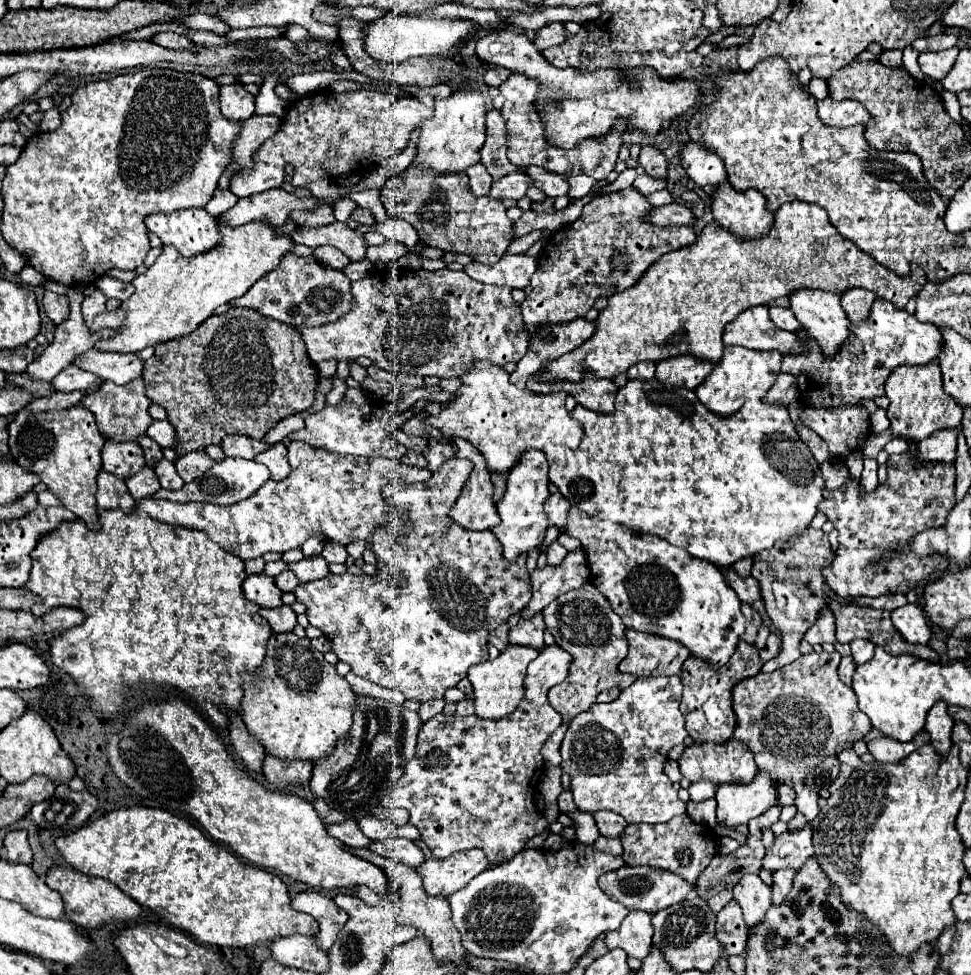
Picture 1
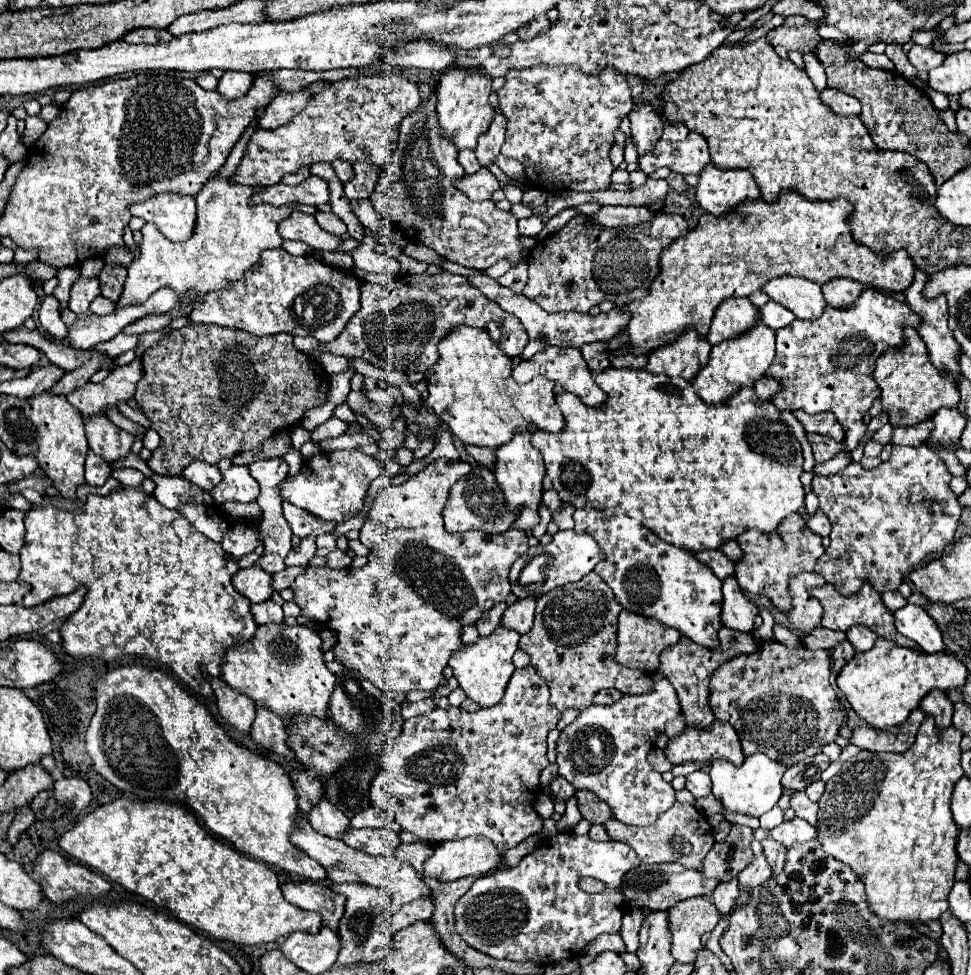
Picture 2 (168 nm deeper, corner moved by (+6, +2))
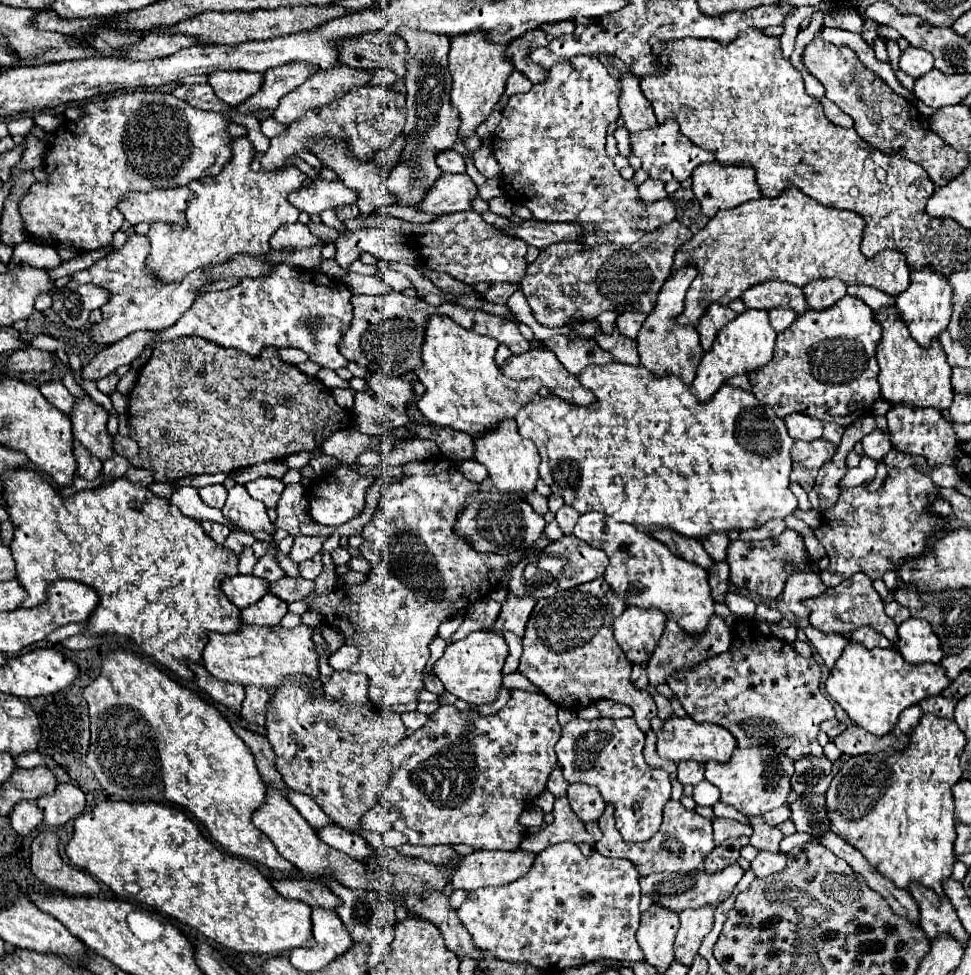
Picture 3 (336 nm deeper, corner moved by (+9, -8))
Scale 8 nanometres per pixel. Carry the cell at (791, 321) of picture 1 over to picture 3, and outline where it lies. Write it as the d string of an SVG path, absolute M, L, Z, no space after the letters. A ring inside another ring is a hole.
M788 306L786 308L772 308L768 312L770 316L770 326L776 330L776 332L784 332L794 320L796 320L796 312L790 310Z

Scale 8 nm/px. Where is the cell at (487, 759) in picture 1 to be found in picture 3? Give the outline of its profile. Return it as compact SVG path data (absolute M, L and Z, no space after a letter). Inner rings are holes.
M518 688L512 690L508 704L492 716L478 716L474 710L474 718L470 718L466 710L440 706L428 716L422 728L388 752L392 778L382 800L398 814L394 828L402 832L410 844L420 846L468 844L476 850L518 850L526 836L526 828L518 818L546 790L548 776L558 766L554 744L560 738L560 724L556 712L558 706L544 694Z

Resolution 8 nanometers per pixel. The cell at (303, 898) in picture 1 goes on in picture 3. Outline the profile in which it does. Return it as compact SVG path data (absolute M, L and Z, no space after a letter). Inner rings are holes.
M276 880L272 886L280 896L300 900L312 908L336 910L340 906L340 898L336 898L328 886L318 880Z

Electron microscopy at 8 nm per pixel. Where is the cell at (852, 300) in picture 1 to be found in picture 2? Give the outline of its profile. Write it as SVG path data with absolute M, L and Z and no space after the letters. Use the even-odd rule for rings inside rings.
M833 278L833 280L827 280L821 286L821 290L823 290L823 298L829 306L847 308L857 300L859 292L863 290L863 284L855 282L851 278Z

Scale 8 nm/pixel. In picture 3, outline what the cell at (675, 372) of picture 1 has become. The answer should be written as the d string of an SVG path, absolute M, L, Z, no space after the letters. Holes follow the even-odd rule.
M686 266L686 268L678 270L676 274L672 274L664 282L664 286L658 294L656 308L648 314L644 326L640 328L640 334L636 338L640 362L656 378L674 376L674 378L680 378L684 384L694 382L694 376L696 376L696 370L698 370L698 364L700 364L704 350L700 346L700 338L698 338L698 332L696 332L694 326L680 326L680 324L674 322L674 318L682 312L686 290L690 288L694 278L696 278L696 270L692 266Z

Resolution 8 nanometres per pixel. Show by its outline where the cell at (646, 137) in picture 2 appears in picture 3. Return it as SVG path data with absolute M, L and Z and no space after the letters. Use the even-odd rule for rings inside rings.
M626 74L622 76L622 96L620 96L620 114L628 132L640 132L648 128L656 128L656 116L646 100L644 92L640 90L640 82L636 76Z

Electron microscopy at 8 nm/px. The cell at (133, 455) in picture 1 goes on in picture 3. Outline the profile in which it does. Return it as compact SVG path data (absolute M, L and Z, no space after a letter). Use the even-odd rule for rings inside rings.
M78 398L78 404L74 406L70 420L72 420L74 438L86 450L90 450L92 456L106 462L116 454L114 452L114 440L106 432L108 412L100 404L96 404L90 398Z

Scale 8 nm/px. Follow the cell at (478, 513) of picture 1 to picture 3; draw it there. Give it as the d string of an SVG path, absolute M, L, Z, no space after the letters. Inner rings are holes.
M476 490L468 494L468 506L464 506L464 510L458 514L454 534L470 542L476 552L510 554L514 550L532 546L540 538L544 526L544 518L538 516L528 502L522 502L510 494Z

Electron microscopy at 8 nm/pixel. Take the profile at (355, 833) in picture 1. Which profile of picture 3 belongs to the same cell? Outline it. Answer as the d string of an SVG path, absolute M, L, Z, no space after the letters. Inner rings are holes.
M292 790L292 792L288 794L288 800L290 800L290 804L302 814L302 818L304 818L314 830L322 830L322 828L334 824L332 818L328 818L328 814L324 814L324 810L322 810L310 796Z

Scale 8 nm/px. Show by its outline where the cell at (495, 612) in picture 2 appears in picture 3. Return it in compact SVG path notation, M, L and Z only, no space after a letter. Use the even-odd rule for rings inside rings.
M484 598L484 600L476 602L476 604L472 604L472 610L468 610L464 622L456 630L456 634L450 638L450 642L466 638L466 634L470 634L470 632L494 626L498 614L500 614L500 604L490 600L490 598Z

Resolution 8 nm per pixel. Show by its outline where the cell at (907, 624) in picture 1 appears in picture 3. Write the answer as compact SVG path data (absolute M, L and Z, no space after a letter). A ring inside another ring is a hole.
M908 618L898 626L898 650L910 664L932 662L938 664L944 658L940 642L932 626L918 618Z

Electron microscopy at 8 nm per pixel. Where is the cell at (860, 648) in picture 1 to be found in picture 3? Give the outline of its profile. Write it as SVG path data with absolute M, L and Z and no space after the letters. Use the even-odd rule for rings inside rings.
M858 628L856 632L852 632L852 636L850 636L850 642L852 644L862 644L864 648L876 648L876 646L880 646L880 648L890 648L892 644L882 636L882 634L878 634L878 632L874 632L872 628Z

